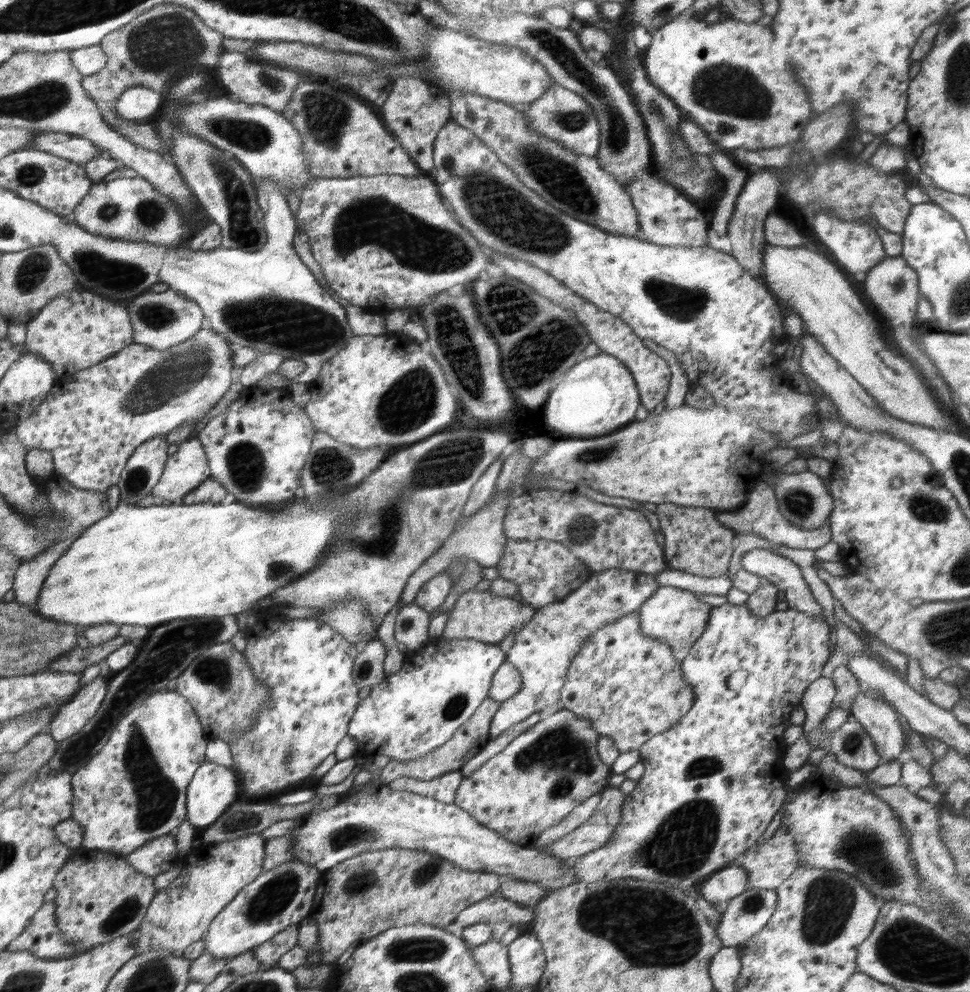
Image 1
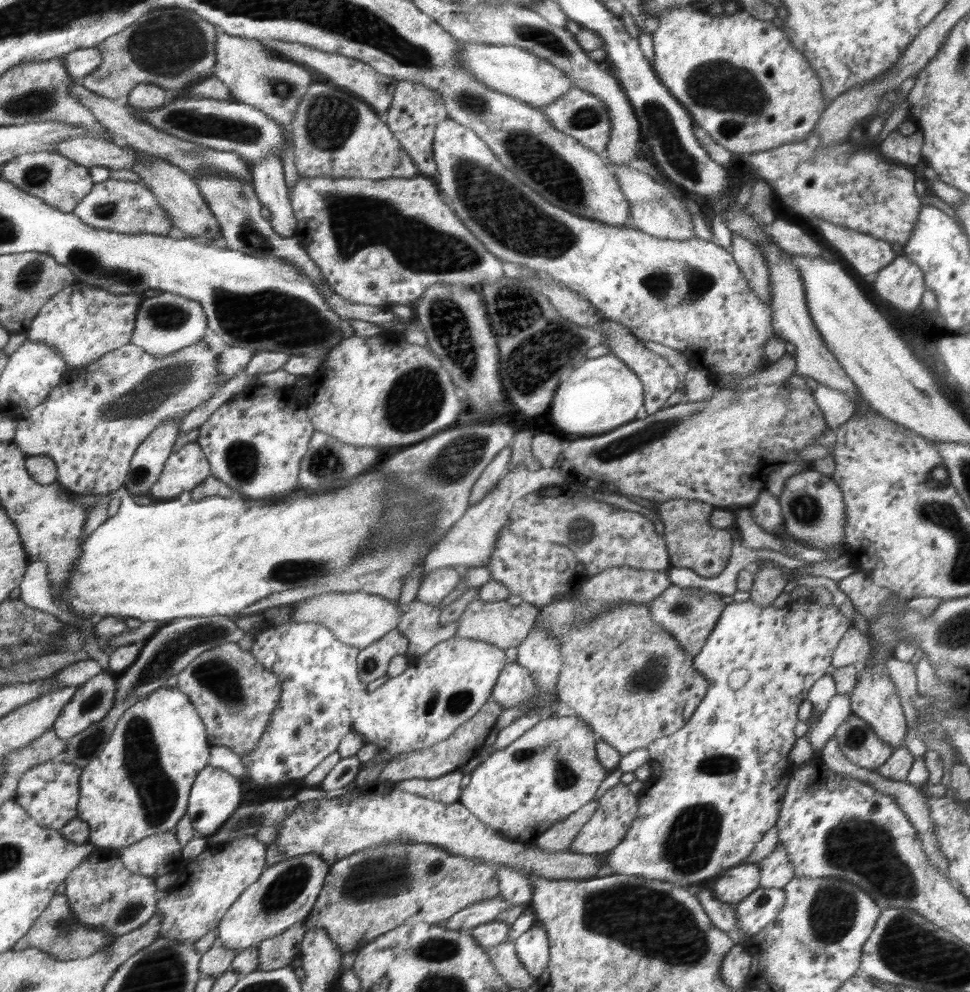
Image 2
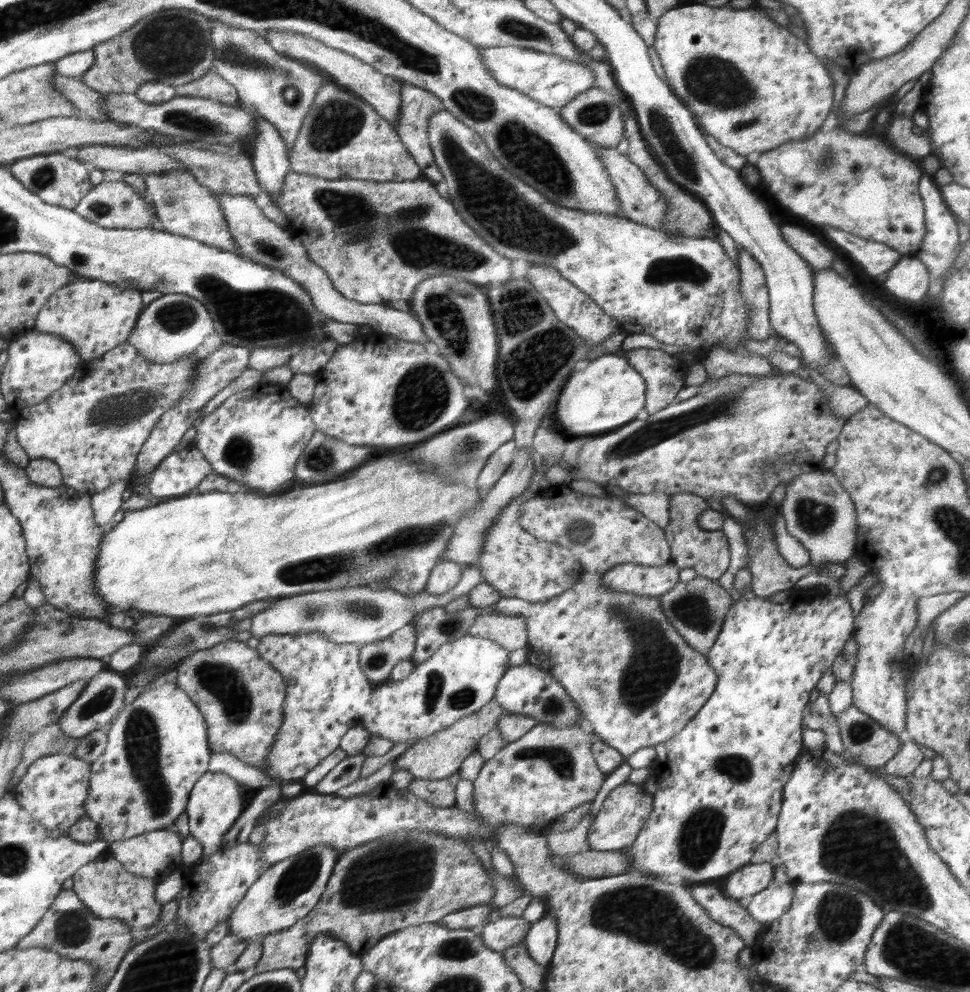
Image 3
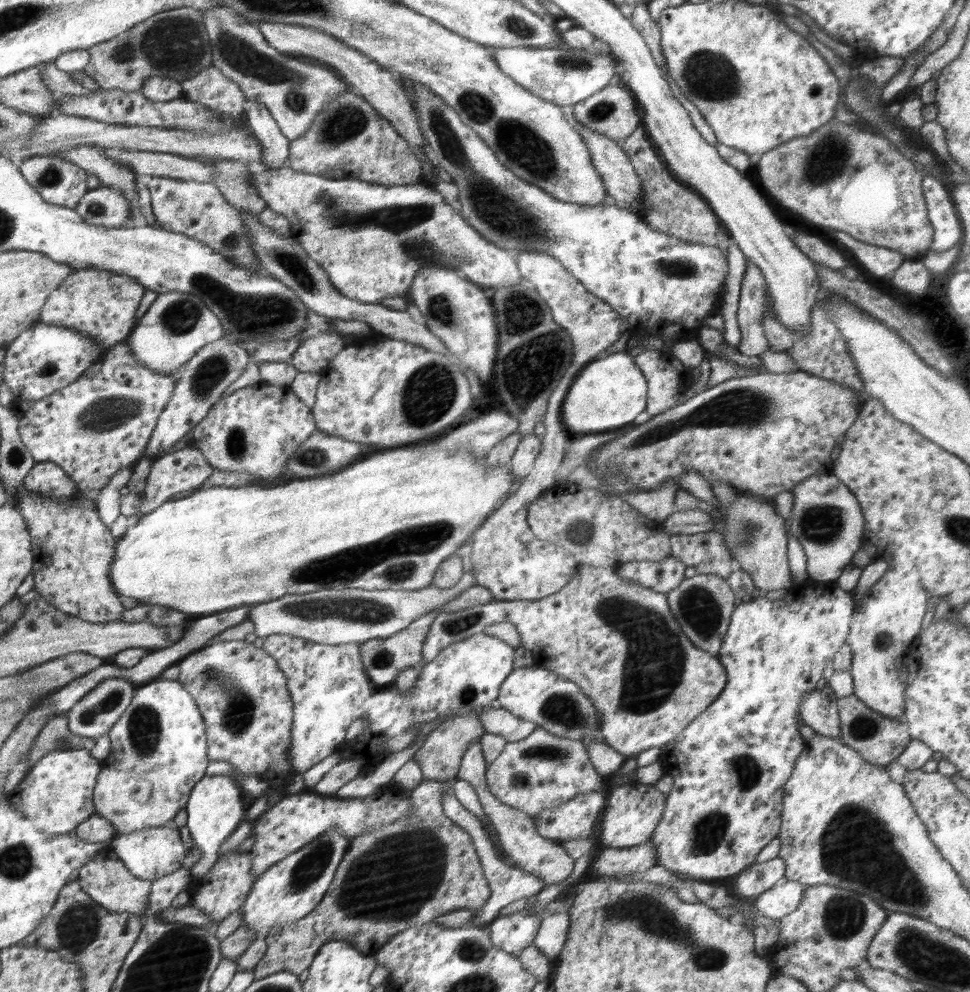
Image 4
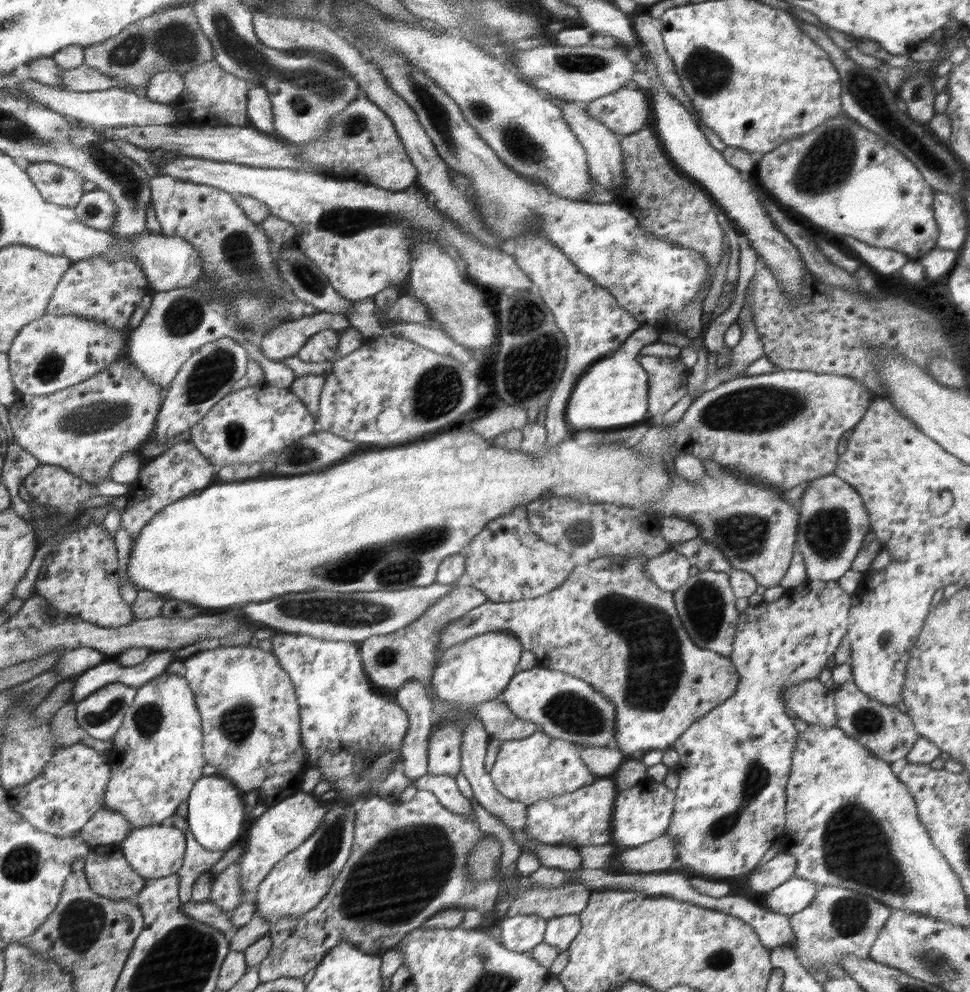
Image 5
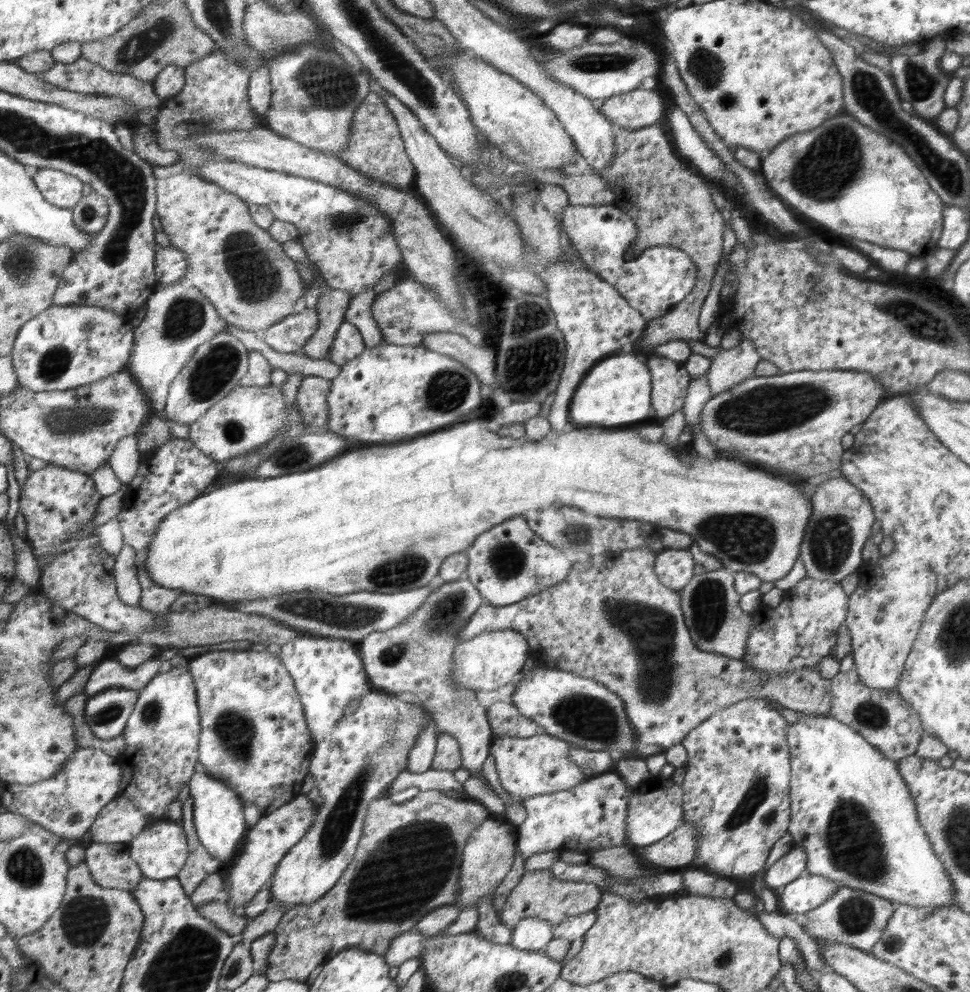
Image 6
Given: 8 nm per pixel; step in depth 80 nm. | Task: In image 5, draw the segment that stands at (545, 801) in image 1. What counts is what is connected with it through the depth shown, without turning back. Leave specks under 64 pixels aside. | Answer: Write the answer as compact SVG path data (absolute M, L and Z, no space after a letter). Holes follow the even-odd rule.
M538 730L528 738L504 741L489 775L502 796L517 800L528 808L539 800L574 792L594 782L594 774L583 761L581 750L576 744Z

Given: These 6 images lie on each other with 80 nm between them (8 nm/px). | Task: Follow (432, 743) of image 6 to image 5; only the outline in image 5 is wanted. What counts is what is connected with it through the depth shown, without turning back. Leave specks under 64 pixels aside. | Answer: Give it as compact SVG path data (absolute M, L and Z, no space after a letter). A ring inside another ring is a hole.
M408 680L398 691L393 692L393 695L398 704L406 711L409 720L408 732L406 732L401 746L401 756L404 759L401 770L406 778L415 780L415 778L420 778L427 773L427 753L428 744L430 744L430 728L432 728L433 704L428 699L429 696L425 688L416 680Z

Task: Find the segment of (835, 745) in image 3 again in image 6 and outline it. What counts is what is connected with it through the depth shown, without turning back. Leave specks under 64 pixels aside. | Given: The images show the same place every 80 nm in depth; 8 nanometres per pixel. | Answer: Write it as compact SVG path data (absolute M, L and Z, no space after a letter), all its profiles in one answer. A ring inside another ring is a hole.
M636 548L632 550L624 550L622 552L608 554L599 559L591 558L588 561L573 563L572 570L566 575L561 583L555 584L553 587L547 588L544 592L525 599L521 603L513 603L506 607L490 606L485 604L474 616L469 620L469 624L462 631L462 642L471 640L476 636L491 631L513 629L515 632L525 634L529 638L531 651L538 661L544 660L549 669L559 669L562 671L578 674L604 685L610 692L617 694L623 702L625 713L631 728L636 731L636 743L638 745L660 745L664 750L679 744L694 730L700 723L703 723L709 716L721 710L721 708L730 706L736 701L746 697L760 697L763 699L776 700L783 708L790 708L800 714L824 714L831 715L831 680L825 680L819 674L818 669L798 669L792 673L788 673L782 677L768 677L766 673L756 673L748 663L744 660L738 660L732 657L720 655L719 653L707 653L700 651L693 643L686 629L684 614L682 613L682 598L679 591L666 588L657 576L654 569L658 552L654 552L650 548Z

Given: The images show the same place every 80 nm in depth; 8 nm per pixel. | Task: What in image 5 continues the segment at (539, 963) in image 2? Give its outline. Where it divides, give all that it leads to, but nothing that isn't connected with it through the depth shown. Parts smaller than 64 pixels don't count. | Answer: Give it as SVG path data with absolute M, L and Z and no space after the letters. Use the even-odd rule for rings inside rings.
M562 915L547 919L542 943L555 946L561 953L576 938L581 931L581 926L582 923L581 920L578 920L578 915Z

